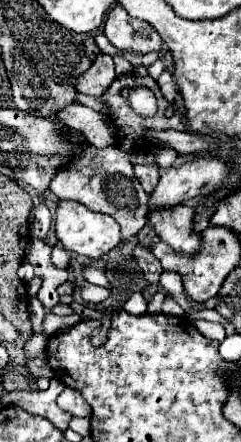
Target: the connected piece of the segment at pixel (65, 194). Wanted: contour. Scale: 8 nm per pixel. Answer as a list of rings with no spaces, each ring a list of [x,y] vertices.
[[[82,144],[80,152],[68,160],[62,168],[56,170],[50,190],[58,198],[68,198],[68,200],[78,200],[84,206],[110,214],[116,218],[116,222],[122,228],[122,238],[132,238],[136,236],[148,220],[148,194],[140,186],[138,178],[134,176],[132,162],[128,154],[120,154],[116,146],[106,146],[106,148],[96,148],[92,144]]]

